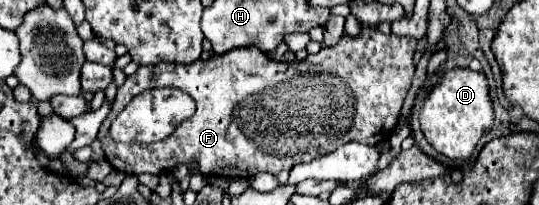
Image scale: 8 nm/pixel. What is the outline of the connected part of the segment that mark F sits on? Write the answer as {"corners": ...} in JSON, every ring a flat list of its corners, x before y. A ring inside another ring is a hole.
{"corners":[[363,27,357,37,343,35,337,45,321,47,319,53,307,55,303,61,293,63,273,61,267,53,255,47,239,47,223,55,213,55,207,61,197,59,191,65,159,63,153,67,139,67,119,87,111,113,103,121,97,139,101,141,107,161,125,175,169,173,179,163,187,165,189,171,195,171,203,177,251,179,259,171,277,175,279,171,289,171,297,163,319,159,349,141,359,141,371,147,385,141,397,125,405,95,413,81,415,47,417,39,413,37,397,37,393,33,383,35,377,27],[155,87,175,87,189,93,197,103,195,115,181,123,167,139,159,143,143,145,113,141,109,137,111,121,135,95]]}

